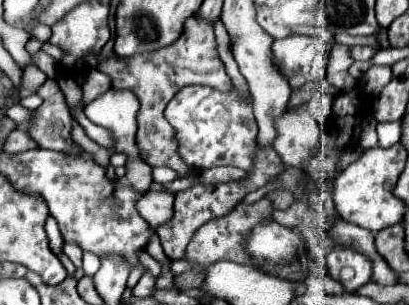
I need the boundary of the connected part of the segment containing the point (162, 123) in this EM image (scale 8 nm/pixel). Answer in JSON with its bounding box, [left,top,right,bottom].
[98,16,232,176]

